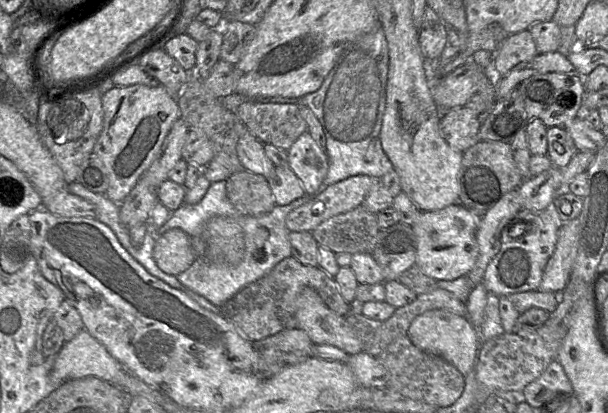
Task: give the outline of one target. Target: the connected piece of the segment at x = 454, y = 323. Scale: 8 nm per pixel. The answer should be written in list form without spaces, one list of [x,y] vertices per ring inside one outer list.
[[[443,309],[429,310],[417,316],[409,326],[408,337],[418,348],[451,363],[464,377],[475,369],[482,344],[478,328],[468,318]]]

